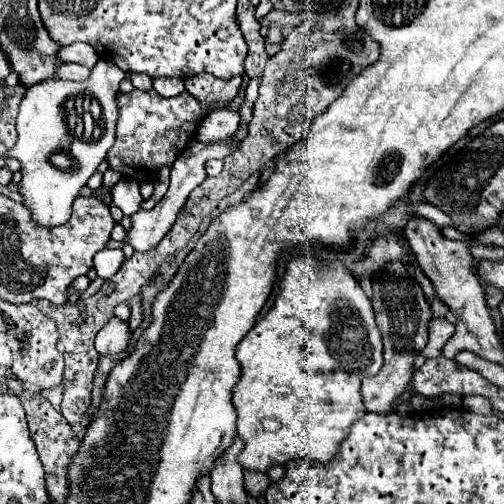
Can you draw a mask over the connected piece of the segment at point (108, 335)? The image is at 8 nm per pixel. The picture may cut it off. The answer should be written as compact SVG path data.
M118 317L110 319L108 325L104 325L96 335L96 351L100 355L118 355L128 349L128 343L132 339L132 331L128 327L128 321L120 321Z

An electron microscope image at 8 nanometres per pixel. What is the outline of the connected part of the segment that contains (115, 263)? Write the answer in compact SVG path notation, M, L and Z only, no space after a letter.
M104 249L98 251L94 257L94 269L98 273L98 277L102 279L110 279L118 273L118 269L124 263L124 253L122 249Z

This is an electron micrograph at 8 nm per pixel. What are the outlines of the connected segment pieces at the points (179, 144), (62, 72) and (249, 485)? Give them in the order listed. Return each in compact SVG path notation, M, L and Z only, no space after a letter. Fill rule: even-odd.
M154 89L120 93L118 95L120 119L116 129L116 143L108 151L110 169L136 181L156 181L162 165L176 161L180 153L196 135L196 127L204 119L204 107L188 91L178 97L162 97Z
M62 63L56 69L56 77L58 79L72 79L72 81L84 81L88 77L90 69L78 63Z
M244 469L244 487L252 493L252 497L260 497L270 485L270 479L266 473L254 473L250 469Z

